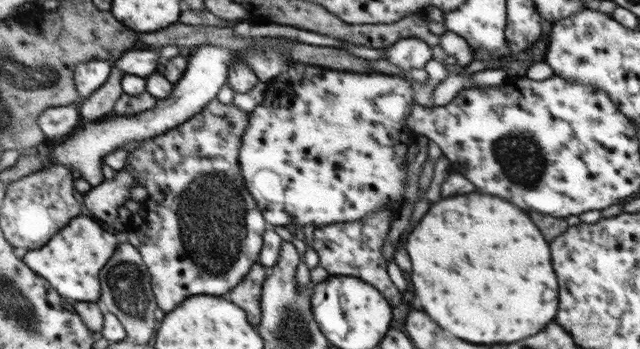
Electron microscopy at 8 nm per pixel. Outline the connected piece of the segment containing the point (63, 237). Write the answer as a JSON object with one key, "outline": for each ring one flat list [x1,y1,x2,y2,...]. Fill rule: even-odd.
{"outline":[[83,214,76,216,58,235,50,239,50,243,46,243,46,247,36,251,27,250,22,254,23,261,28,261,28,265,40,273,40,277,48,277,48,281,60,289,60,297,66,297,68,301,99,302,102,290,100,270,108,263,119,243,129,242,126,229,115,233,106,227,102,237,102,227,94,219]]}

